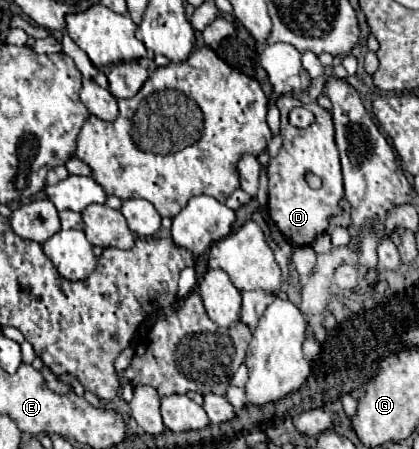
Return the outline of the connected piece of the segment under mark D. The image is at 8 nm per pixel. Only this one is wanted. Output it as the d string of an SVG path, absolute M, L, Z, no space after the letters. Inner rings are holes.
M288 94L280 96L276 104L282 118L280 126L282 148L268 164L268 214L288 244L310 246L320 234L326 232L330 218L342 214L340 200L344 196L344 186L342 186L338 148L334 144L332 114L320 108L316 102L310 102L308 108L314 108L316 120L312 126L302 130L288 124L288 112L294 106L304 106L304 104ZM306 174L320 176L322 188L312 190L306 182Z

